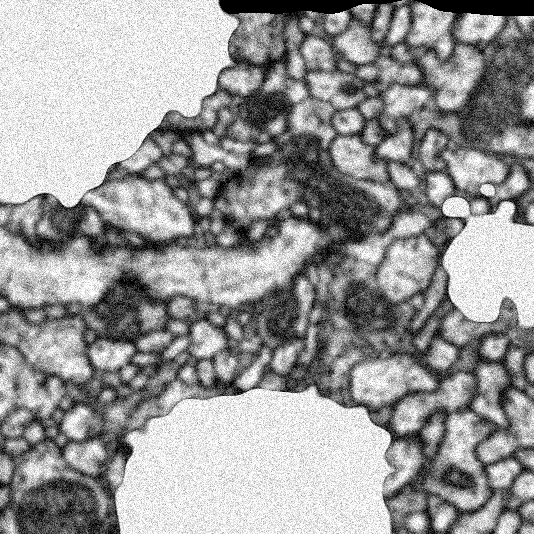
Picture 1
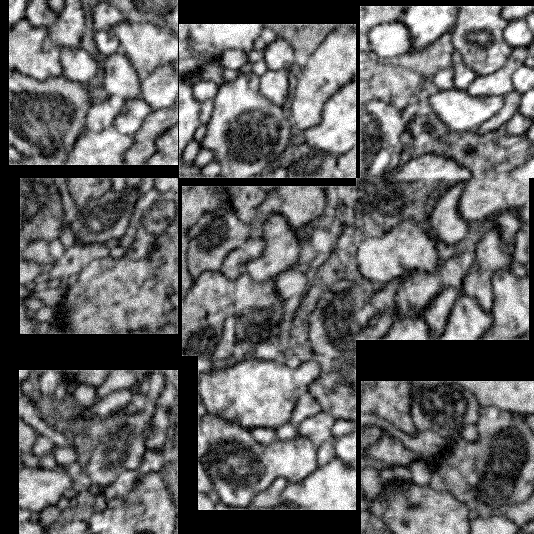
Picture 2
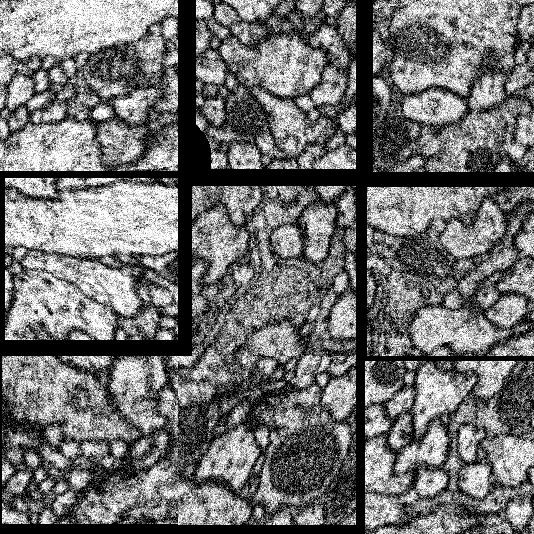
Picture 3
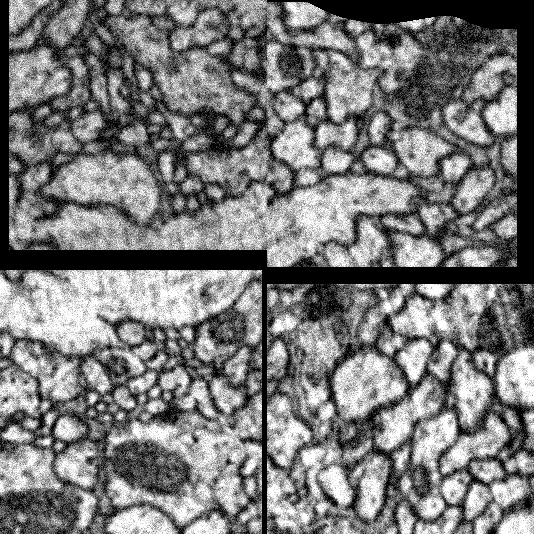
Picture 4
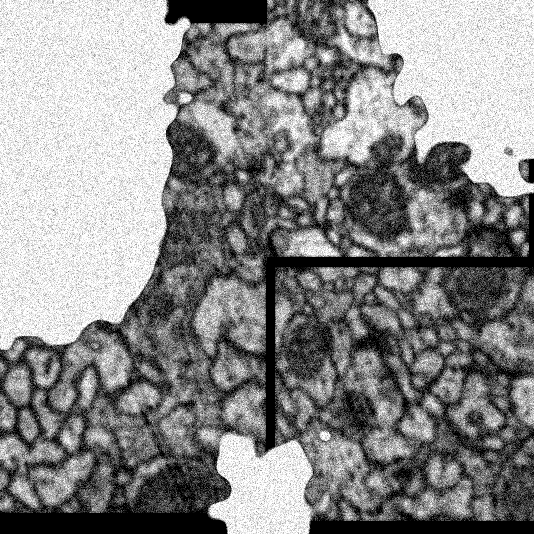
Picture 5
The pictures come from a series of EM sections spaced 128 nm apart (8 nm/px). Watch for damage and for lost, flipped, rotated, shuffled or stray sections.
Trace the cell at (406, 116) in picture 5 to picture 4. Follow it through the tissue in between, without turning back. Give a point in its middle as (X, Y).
(108, 177)

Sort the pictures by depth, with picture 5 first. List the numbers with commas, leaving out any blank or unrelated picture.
5, 2, 1, 3, 4

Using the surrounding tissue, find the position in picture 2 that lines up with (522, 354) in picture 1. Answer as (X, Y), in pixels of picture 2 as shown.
(524, 238)

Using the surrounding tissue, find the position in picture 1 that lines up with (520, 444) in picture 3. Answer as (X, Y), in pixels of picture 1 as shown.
(477, 163)

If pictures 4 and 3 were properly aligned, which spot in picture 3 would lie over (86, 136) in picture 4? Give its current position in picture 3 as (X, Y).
(350, 131)

